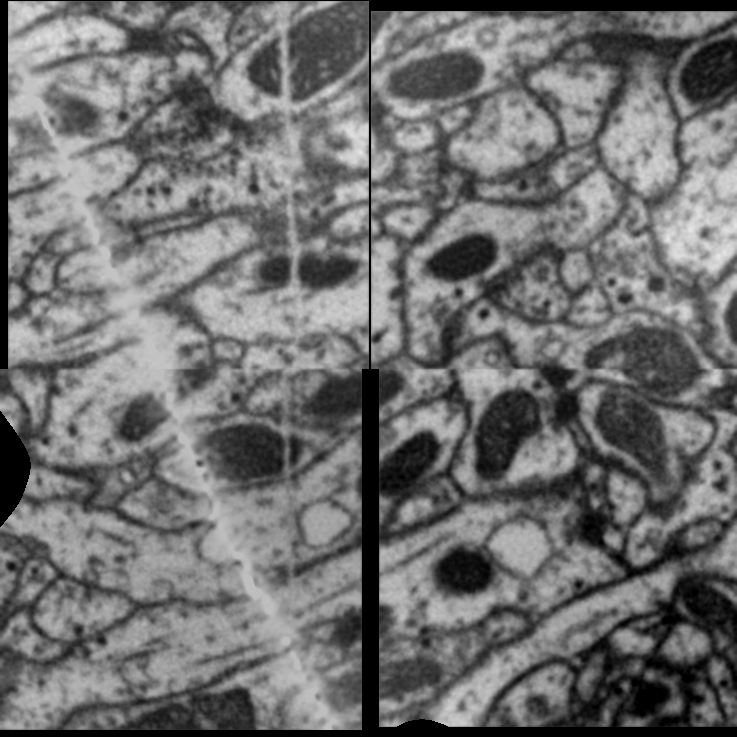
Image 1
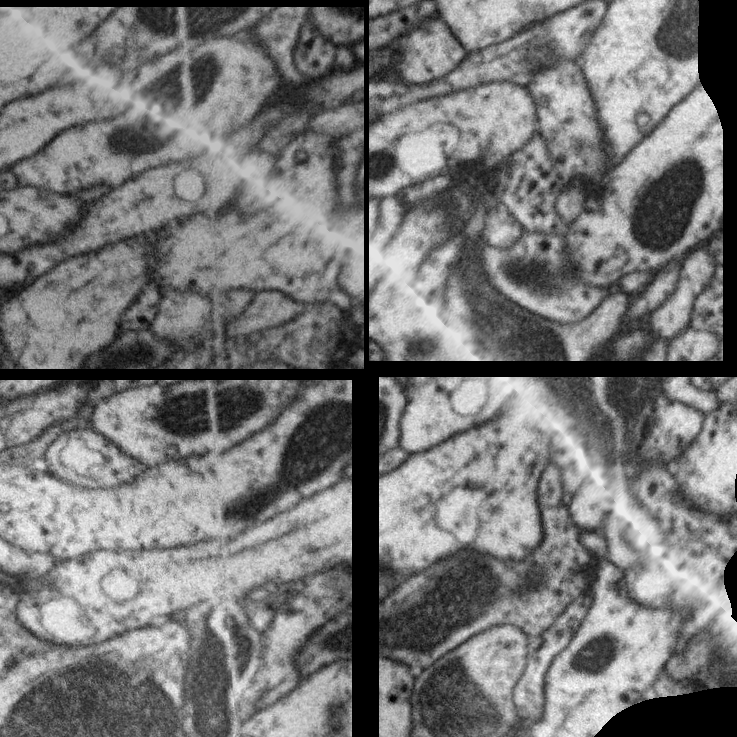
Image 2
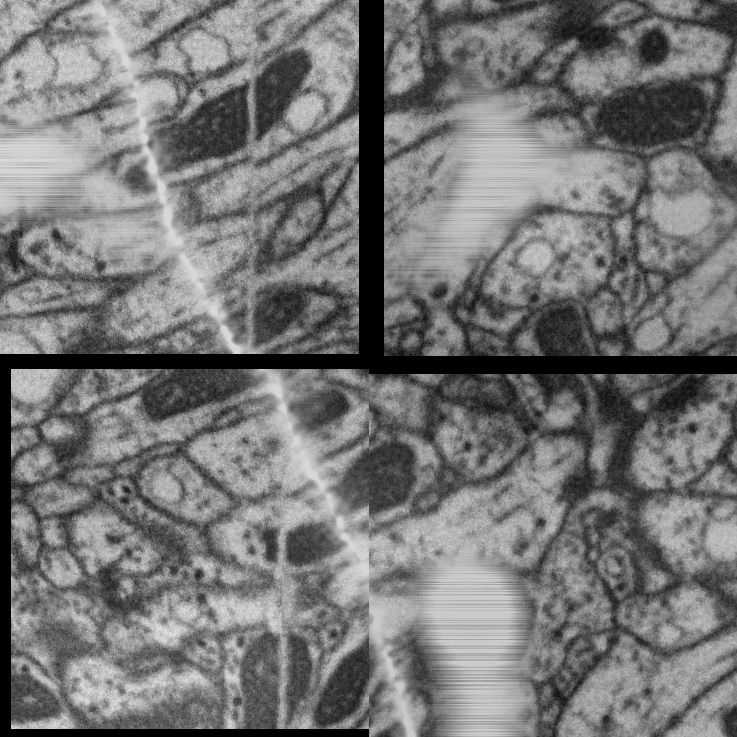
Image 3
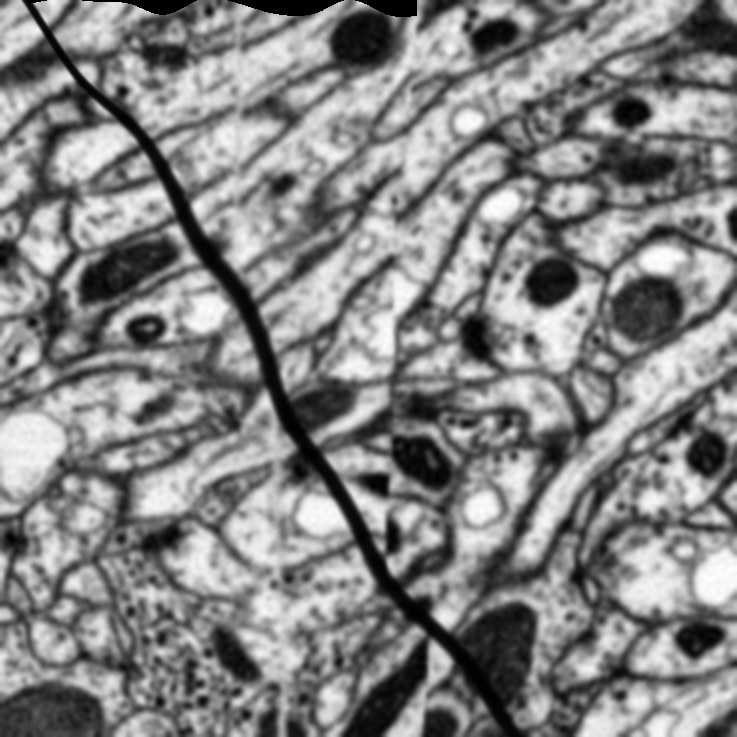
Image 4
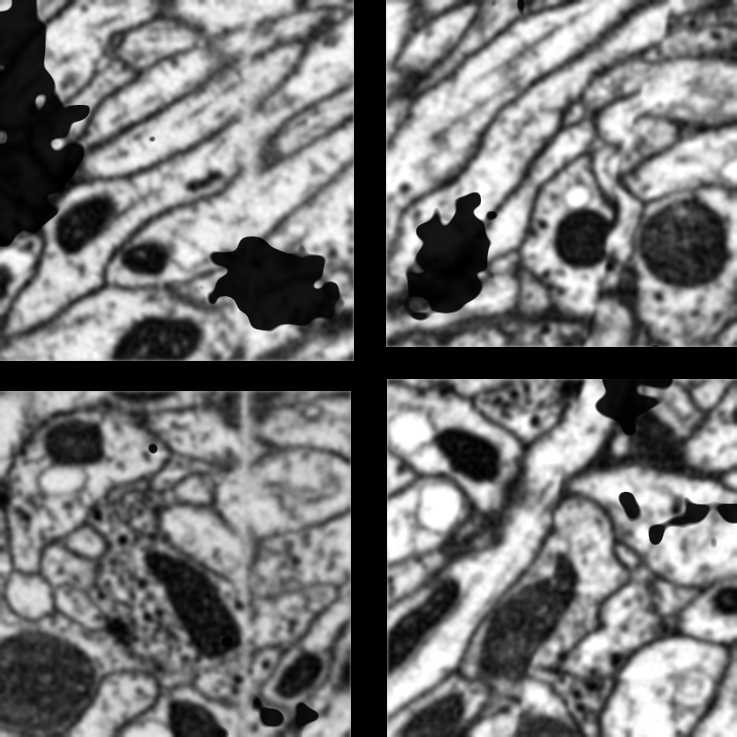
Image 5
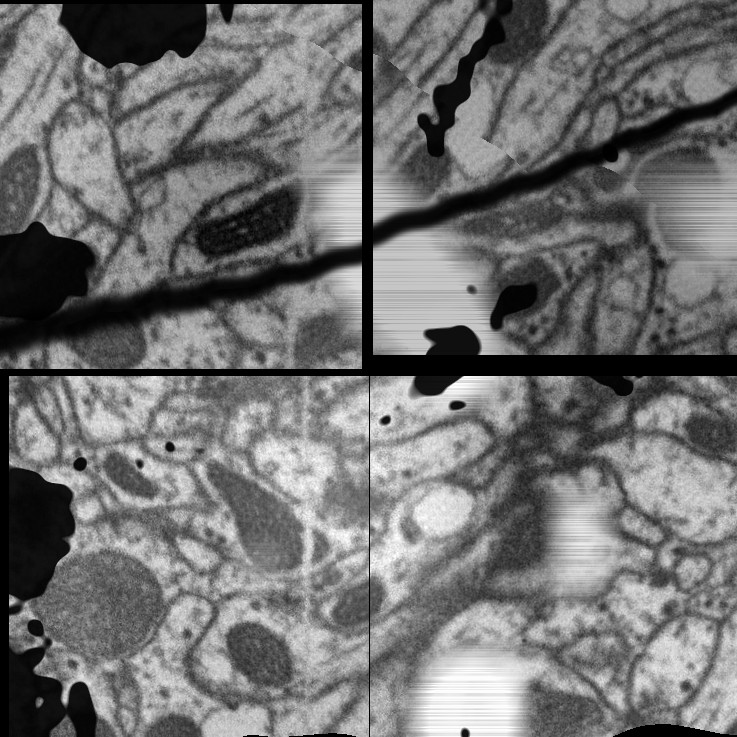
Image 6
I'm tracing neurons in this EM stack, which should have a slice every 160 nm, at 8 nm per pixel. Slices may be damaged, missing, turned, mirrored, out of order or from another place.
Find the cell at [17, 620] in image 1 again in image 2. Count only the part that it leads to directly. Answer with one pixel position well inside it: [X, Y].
[118, 705]

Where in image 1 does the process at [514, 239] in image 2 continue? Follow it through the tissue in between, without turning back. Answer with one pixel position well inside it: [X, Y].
[591, 308]

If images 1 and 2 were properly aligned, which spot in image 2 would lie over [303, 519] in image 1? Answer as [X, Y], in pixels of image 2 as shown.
[231, 484]

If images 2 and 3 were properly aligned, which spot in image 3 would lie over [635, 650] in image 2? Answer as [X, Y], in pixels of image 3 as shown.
[639, 705]

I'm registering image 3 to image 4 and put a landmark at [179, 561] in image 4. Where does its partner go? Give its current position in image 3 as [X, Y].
[188, 489]

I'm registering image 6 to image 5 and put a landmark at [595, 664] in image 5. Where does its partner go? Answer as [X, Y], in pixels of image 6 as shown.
[607, 632]

